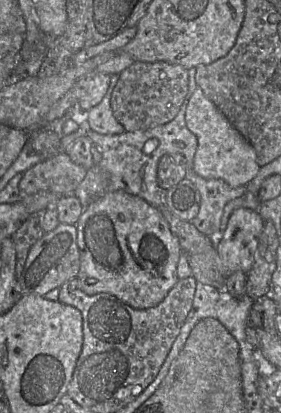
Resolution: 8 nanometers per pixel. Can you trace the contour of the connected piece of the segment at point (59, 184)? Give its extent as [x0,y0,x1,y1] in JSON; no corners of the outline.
[19,151,87,196]

